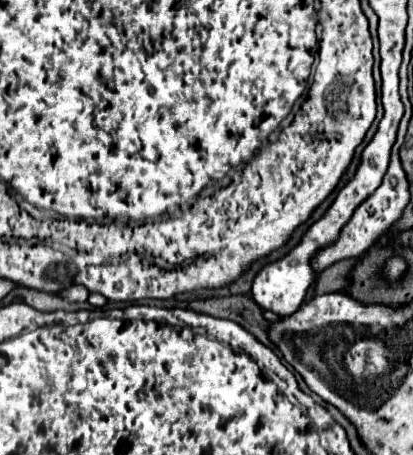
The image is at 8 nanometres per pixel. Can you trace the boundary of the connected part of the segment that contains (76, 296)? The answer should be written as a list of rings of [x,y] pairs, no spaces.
[[[77,284],[76,286],[71,286],[68,290],[60,292],[60,296],[68,298],[70,302],[86,302],[88,300],[88,292],[84,292],[86,288],[84,286]]]

